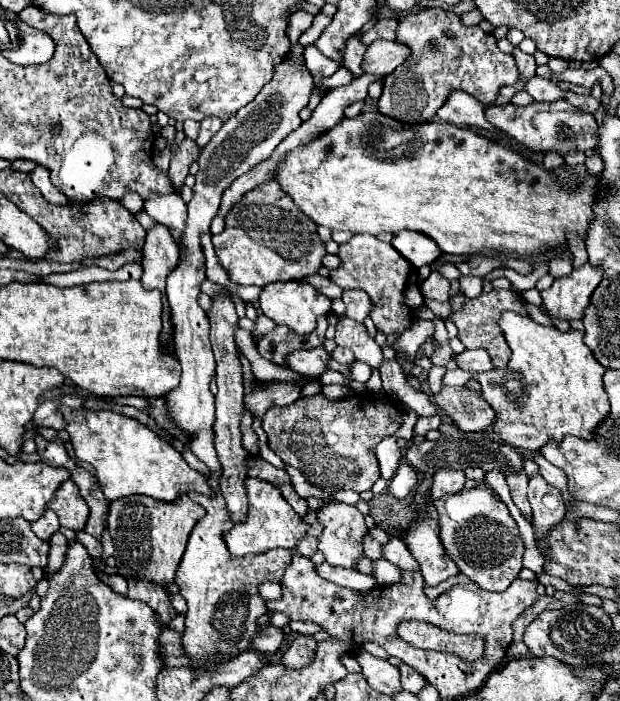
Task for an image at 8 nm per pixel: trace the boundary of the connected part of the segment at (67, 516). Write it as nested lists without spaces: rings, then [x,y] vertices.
[[[72,479],[64,481],[56,489],[56,495],[48,503],[48,509],[52,509],[58,515],[62,527],[68,527],[74,531],[84,529],[88,513],[90,513],[86,501],[82,499],[82,495],[80,495],[80,491]]]

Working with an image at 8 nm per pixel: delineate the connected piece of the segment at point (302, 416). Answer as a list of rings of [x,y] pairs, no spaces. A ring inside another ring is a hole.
[[[322,395],[314,397],[302,397],[286,407],[272,407],[266,411],[262,419],[262,429],[268,433],[268,447],[286,463],[296,467],[304,473],[306,481],[314,487],[320,487],[328,493],[336,493],[342,489],[354,489],[358,493],[370,491],[374,481],[380,477],[378,461],[370,453],[384,437],[396,433],[402,425],[398,417],[396,407],[384,407],[376,399],[360,399],[362,395],[356,395],[354,399],[326,399]]]

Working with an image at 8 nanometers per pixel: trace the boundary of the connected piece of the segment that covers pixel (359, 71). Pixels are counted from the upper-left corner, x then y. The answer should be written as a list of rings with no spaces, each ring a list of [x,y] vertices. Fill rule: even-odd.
[[[354,33],[346,39],[346,45],[344,49],[340,51],[342,55],[342,67],[348,69],[354,77],[362,77],[366,71],[364,71],[364,53],[366,53],[368,45],[362,43],[360,39],[360,33]]]

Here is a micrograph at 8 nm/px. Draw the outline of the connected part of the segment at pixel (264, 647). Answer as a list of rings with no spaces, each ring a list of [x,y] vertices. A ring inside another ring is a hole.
[[[268,623],[268,625],[264,625],[264,627],[258,631],[258,637],[252,641],[252,649],[260,651],[260,653],[264,653],[264,655],[274,653],[274,651],[280,647],[282,637],[284,637],[282,629],[278,629],[278,627],[274,627],[274,625]]]

